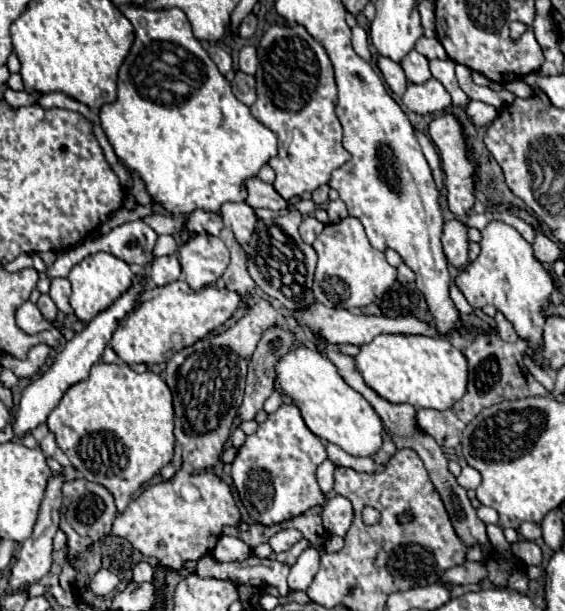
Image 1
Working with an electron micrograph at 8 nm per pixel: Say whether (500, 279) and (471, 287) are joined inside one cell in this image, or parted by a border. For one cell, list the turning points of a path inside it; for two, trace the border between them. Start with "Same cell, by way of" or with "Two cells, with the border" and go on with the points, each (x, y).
Same cell, by way of (485, 284)

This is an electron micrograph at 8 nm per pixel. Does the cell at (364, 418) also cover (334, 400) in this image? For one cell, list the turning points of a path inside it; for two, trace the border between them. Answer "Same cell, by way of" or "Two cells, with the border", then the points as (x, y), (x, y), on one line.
Same cell, by way of (349, 409)

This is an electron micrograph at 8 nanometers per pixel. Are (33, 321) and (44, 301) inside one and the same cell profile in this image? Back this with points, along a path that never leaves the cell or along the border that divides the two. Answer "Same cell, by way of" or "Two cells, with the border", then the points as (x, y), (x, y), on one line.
Two cells, with the border (36, 303), (37, 308), (39, 308), (41, 314), (43, 315), (43, 318), (45, 318), (47, 322), (53, 324)

